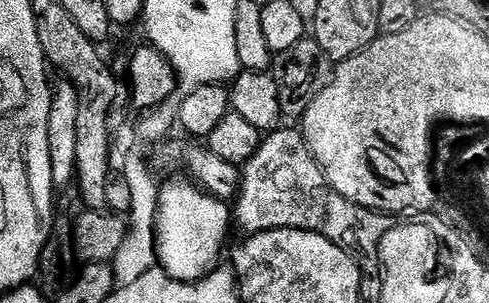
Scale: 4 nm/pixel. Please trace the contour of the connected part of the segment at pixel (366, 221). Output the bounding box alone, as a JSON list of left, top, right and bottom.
[232,127,392,251]

